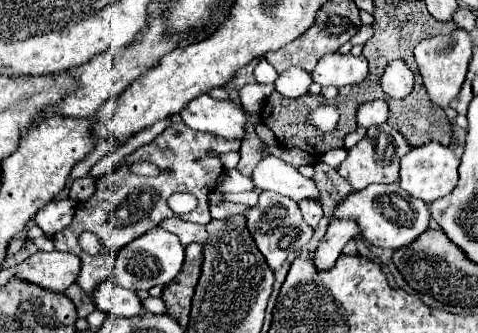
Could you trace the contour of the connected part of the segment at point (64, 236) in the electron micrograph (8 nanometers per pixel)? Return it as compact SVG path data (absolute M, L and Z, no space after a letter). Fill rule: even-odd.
M184 122L178 124L170 124L158 138L154 138L150 144L140 146L138 150L134 150L132 154L128 154L124 158L124 162L108 176L102 176L96 180L96 192L102 190L116 190L106 194L106 198L96 198L92 204L90 200L80 202L78 210L74 214L74 220L54 236L54 244L58 250L64 252L74 252L80 256L82 260L82 270L80 276L76 280L76 284L86 292L92 294L94 288L110 278L110 268L112 268L112 260L118 254L118 250L122 246L126 246L130 240L142 236L144 232L156 228L162 220L176 216L166 200L174 194L174 192L188 192L194 194L198 198L198 206L196 210L192 210L190 214L180 216L186 222L194 222L194 224L208 224L210 212L208 212L208 194L216 188L216 180L222 174L222 162L220 162L220 154L224 152L238 152L240 144L234 140L222 140L220 136L210 136L206 132L198 132L188 128ZM136 160L150 160L154 162L158 168L166 170L166 174L158 174L152 178L144 178L144 176L134 176L128 172L128 164L136 162ZM82 232L92 232L98 236L98 240L102 242L102 250L96 256L86 254L80 248L80 234Z

